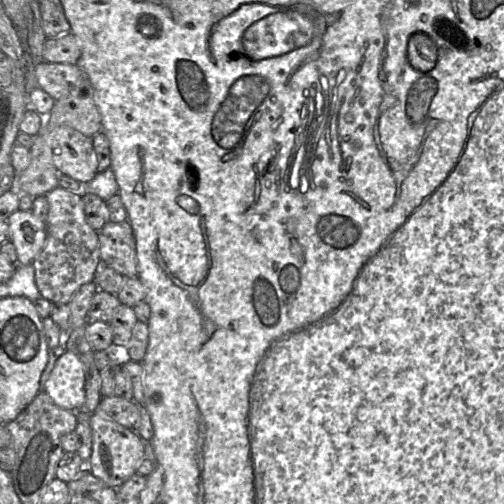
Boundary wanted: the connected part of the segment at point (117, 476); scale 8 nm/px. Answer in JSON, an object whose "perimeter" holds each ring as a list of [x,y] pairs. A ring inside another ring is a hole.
{"perimeter":[[[101,411],[90,416],[92,428],[92,453],[86,468],[97,478],[112,488],[119,488],[137,473],[145,458],[145,442],[139,434],[113,421]]]}

